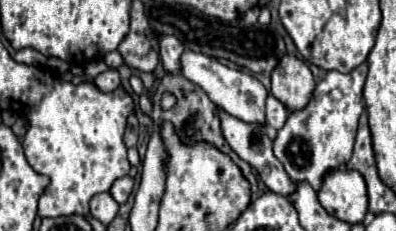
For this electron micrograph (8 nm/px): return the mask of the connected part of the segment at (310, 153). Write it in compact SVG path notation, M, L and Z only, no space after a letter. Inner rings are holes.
M362 63L350 73L330 71L324 79L318 81L316 91L308 107L302 111L292 111L288 123L278 131L274 139L274 155L284 165L286 173L294 183L310 183L314 191L320 191L324 177L346 165L352 157L358 119L364 111L364 79L368 73L368 65Z

